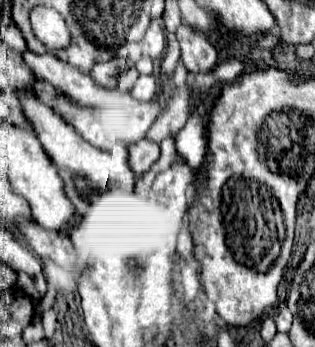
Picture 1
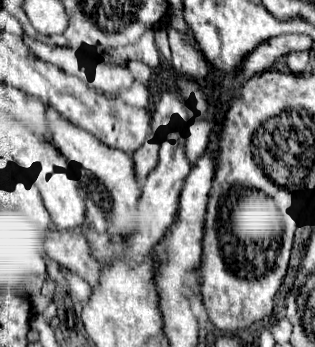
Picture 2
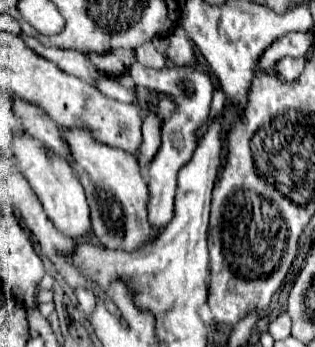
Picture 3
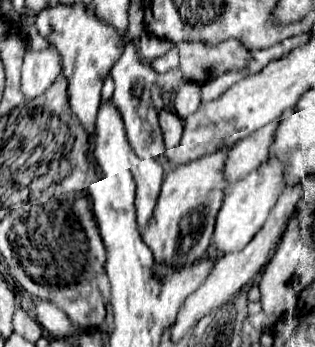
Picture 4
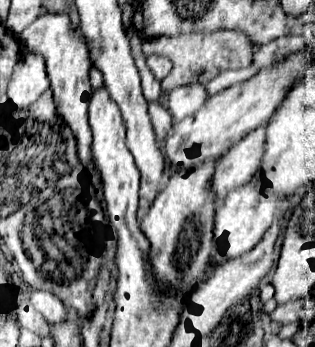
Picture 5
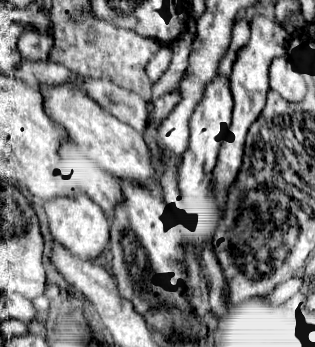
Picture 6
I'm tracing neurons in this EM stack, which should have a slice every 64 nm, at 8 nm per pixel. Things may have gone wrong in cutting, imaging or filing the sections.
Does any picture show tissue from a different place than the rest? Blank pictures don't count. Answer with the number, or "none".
none

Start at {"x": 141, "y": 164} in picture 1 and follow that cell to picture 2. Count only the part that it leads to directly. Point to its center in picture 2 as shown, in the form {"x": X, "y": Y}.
{"x": 146, "y": 158}

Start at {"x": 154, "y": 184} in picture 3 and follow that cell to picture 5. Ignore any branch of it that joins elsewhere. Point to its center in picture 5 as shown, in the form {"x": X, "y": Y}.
{"x": 99, "y": 21}

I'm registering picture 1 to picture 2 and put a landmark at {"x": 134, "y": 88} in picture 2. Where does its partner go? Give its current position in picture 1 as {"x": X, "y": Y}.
{"x": 136, "y": 82}

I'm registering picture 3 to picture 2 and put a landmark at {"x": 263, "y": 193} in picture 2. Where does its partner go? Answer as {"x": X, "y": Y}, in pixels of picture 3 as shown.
{"x": 264, "y": 197}

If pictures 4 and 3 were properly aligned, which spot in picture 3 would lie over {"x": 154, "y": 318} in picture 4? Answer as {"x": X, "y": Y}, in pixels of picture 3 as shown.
{"x": 155, "y": 310}

